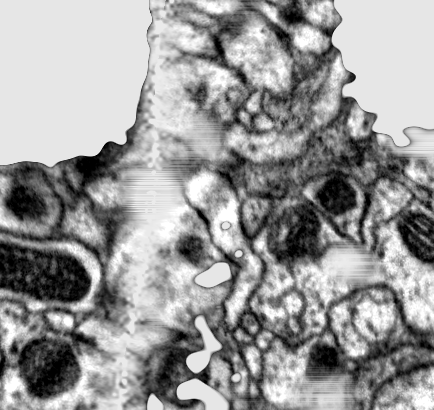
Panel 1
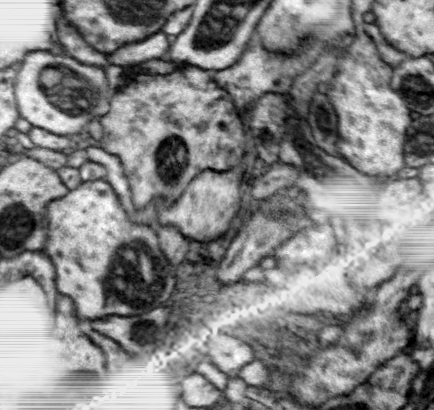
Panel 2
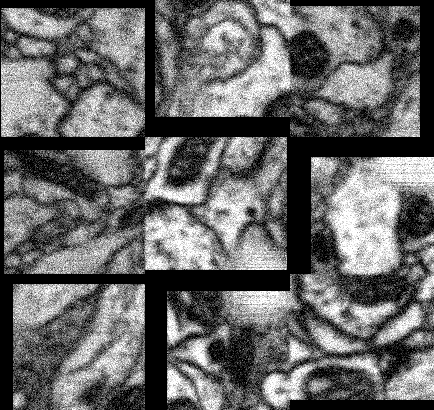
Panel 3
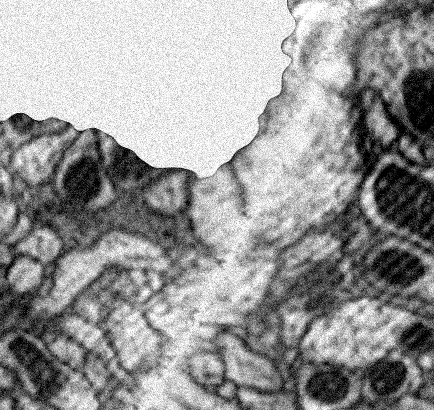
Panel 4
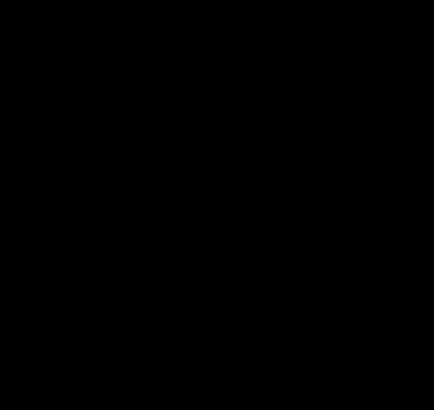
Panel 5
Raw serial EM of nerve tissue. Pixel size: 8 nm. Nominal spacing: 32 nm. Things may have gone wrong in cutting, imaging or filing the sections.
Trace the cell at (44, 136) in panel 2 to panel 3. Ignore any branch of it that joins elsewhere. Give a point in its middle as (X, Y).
(29, 46)

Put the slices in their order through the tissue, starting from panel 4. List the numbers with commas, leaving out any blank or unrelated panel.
4, 1, 2, 3

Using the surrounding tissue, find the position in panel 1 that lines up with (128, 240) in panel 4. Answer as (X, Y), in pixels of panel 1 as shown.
(283, 160)

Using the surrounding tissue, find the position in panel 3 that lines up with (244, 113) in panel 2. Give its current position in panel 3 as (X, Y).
(231, 248)

